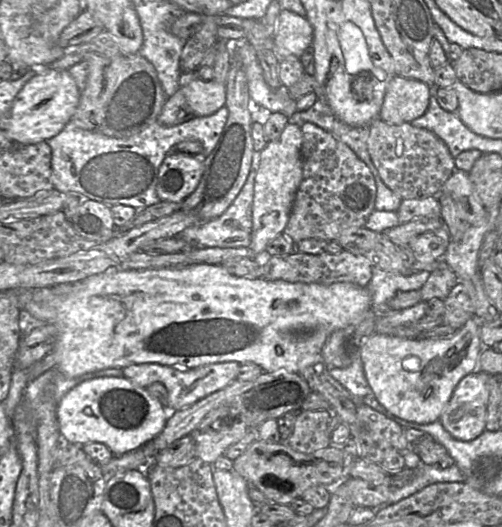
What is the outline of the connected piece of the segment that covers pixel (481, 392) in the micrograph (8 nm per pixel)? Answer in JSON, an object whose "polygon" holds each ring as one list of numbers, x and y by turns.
{"polygon":[[476,370,463,377,439,418,444,429,457,440,473,440,486,430,486,374]]}

